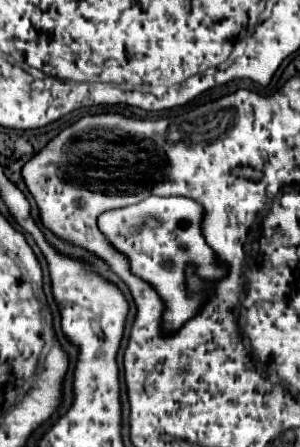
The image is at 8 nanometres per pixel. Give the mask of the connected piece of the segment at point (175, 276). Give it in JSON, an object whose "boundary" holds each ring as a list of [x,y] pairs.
{"boundary":[[[147,197],[137,205],[111,209],[97,217],[99,231],[111,241],[113,249],[125,253],[131,273],[147,281],[155,293],[159,293],[165,307],[161,315],[161,329],[165,333],[181,329],[181,325],[199,313],[201,303],[207,301],[207,293],[189,293],[185,275],[187,265],[193,265],[199,279],[207,283],[227,277],[227,265],[217,261],[215,251],[203,237],[203,217],[203,207],[187,197]]]}

